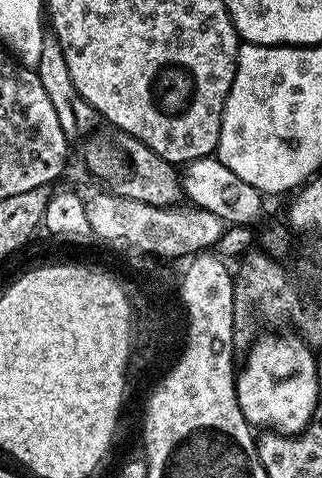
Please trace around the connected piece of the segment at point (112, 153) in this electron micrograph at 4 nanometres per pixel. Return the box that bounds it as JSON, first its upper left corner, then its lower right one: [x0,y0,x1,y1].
[83,130,182,208]

